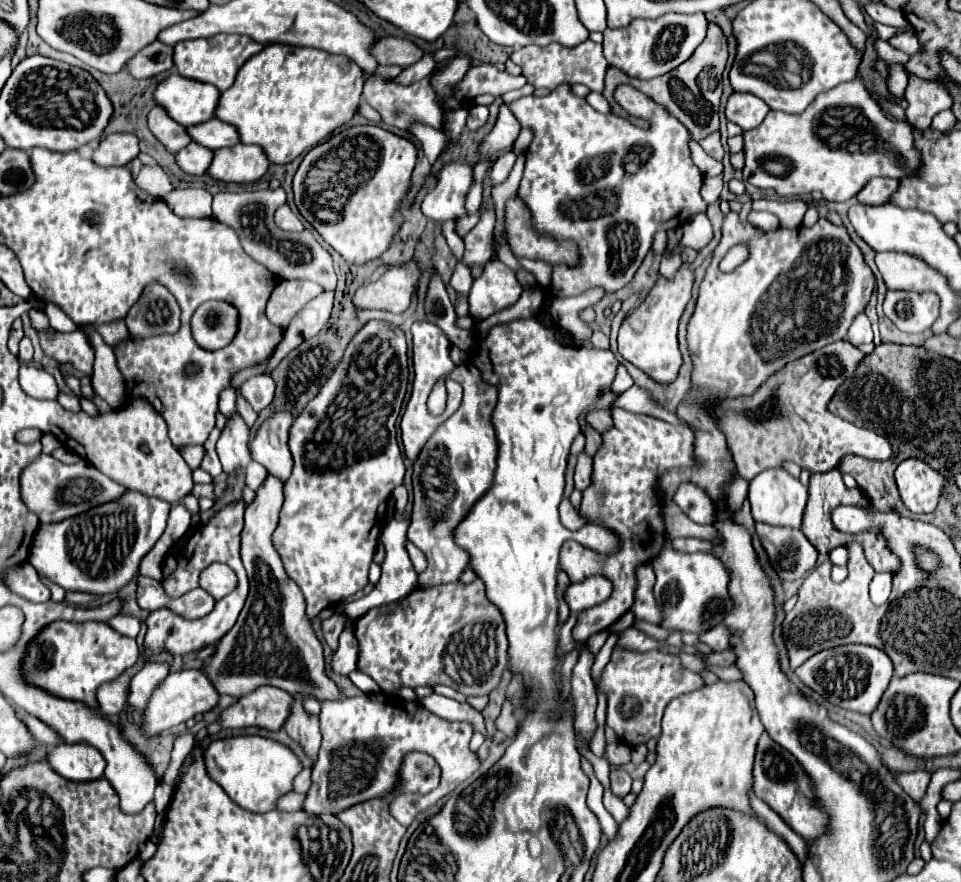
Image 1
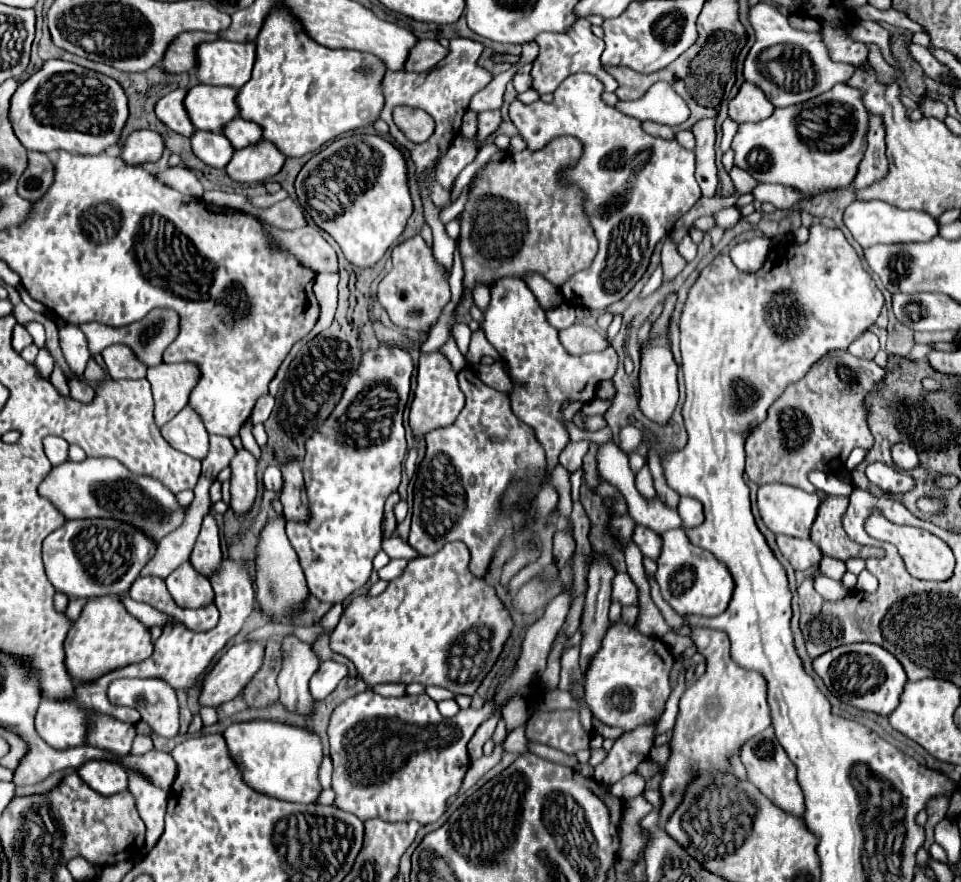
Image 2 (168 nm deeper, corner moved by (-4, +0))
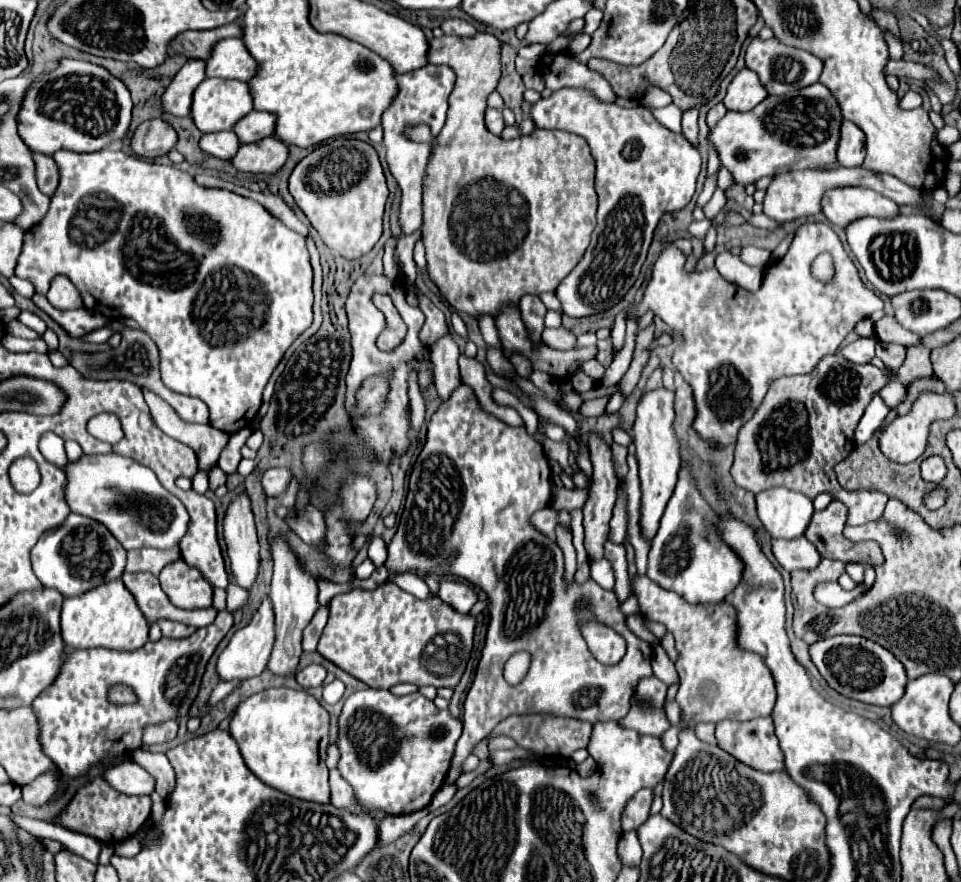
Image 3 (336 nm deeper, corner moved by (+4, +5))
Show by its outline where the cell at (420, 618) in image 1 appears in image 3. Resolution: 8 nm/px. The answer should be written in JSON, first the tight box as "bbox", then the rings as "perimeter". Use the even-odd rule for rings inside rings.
{"bbox":[317,572,475,688],"perimeter":[[[435,572],[425,578],[431,588],[431,596],[427,600],[417,600],[415,596],[403,592],[393,582],[383,582],[375,590],[351,590],[347,594],[339,594],[329,602],[329,620],[323,628],[317,652],[339,666],[343,672],[353,678],[365,682],[371,688],[391,688],[395,684],[415,684],[415,686],[447,686],[453,688],[463,676],[465,664],[473,646],[473,630],[475,618],[455,612],[451,606],[439,600],[437,590],[441,576]]]}

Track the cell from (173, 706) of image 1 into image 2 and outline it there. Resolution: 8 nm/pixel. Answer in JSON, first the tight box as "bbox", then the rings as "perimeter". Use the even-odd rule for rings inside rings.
{"bbox":[199,641,265,707],"perimeter":[[[255,641],[235,643],[205,675],[199,691],[201,707],[219,707],[241,693],[263,663],[265,649]]]}

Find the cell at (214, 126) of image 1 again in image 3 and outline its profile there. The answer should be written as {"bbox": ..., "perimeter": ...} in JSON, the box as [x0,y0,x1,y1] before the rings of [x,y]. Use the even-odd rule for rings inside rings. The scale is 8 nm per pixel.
{"bbox":[235,112,275,144],"perimeter":[[[251,112],[247,118],[241,118],[235,126],[235,132],[239,134],[239,140],[243,144],[259,142],[265,136],[275,134],[275,114],[273,112]]]}

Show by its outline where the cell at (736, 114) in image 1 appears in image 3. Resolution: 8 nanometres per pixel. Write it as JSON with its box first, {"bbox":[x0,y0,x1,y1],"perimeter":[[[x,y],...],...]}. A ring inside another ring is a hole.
{"bbox":[725,68,767,110],"perimeter":[[[743,68],[729,84],[727,88],[727,96],[725,96],[725,106],[727,110],[751,110],[755,108],[759,102],[763,102],[767,98],[765,88],[761,86],[757,74],[749,68]]]}

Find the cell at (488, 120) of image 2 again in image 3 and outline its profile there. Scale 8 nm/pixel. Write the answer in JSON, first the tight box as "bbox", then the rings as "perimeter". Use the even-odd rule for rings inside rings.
{"bbox":[485,108,505,136],"perimeter":[[[489,108],[489,110],[485,112],[485,124],[487,124],[487,130],[491,130],[491,132],[497,134],[497,136],[501,136],[501,132],[503,132],[503,128],[505,128],[505,122],[503,122],[501,112],[499,112],[499,110],[493,110],[493,108]]]}

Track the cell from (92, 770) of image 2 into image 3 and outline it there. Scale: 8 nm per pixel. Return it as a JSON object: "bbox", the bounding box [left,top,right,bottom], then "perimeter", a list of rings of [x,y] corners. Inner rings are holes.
{"bbox":[105,762,155,796],"perimeter":[[[123,762],[105,772],[105,780],[123,794],[151,796],[155,792],[155,778],[137,762]]]}

